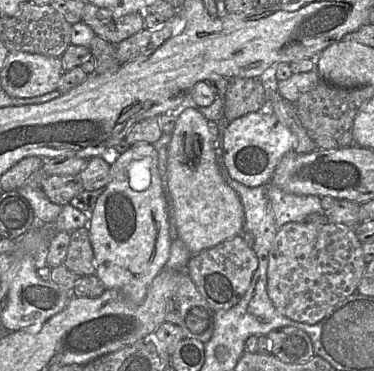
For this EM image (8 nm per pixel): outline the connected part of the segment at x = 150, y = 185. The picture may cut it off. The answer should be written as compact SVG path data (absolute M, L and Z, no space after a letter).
M138 142L111 163L111 179L89 214L87 225L96 273L105 289L120 290L133 304L141 304L154 278L166 267L172 239L168 203L153 144Z

